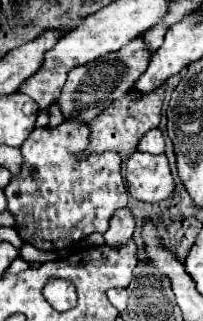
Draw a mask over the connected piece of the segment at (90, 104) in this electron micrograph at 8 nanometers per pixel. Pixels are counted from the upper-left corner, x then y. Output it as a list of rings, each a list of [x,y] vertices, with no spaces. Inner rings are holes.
[[[140,35],[140,37],[132,39],[128,45],[124,45],[124,49],[120,49],[116,53],[108,53],[84,67],[76,67],[76,69],[68,71],[66,85],[58,99],[58,105],[64,113],[64,117],[78,117],[82,121],[94,119],[100,113],[100,109],[106,109],[112,101],[124,97],[134,87],[134,83],[140,79],[140,75],[148,67],[150,57],[152,57],[152,53],[144,45],[144,37]]]

